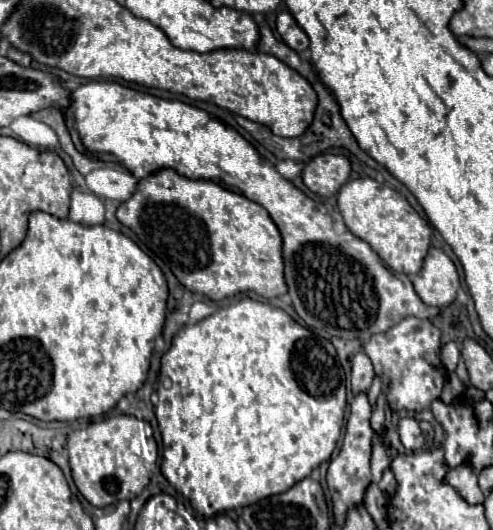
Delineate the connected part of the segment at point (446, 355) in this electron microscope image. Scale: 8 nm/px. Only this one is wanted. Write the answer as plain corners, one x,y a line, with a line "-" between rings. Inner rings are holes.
454,341
442,345
440,349
440,359
442,359
442,365
446,367
446,371
454,371
456,369
456,363
460,359
460,349
456,347

